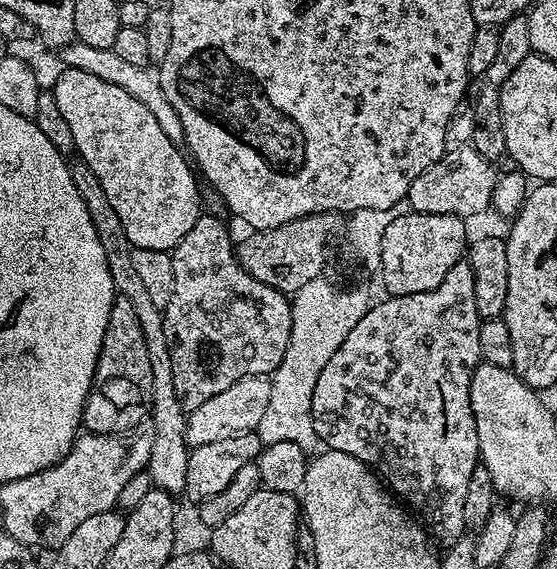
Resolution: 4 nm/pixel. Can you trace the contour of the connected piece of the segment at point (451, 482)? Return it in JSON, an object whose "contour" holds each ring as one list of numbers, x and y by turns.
{"contour":[[460,262,453,266,453,270,449,270,449,274,445,274,445,282,441,282,441,286,437,286,433,290,422,292,421,294,409,294,408,296,391,296,386,299,387,300,381,301,380,304,374,305,374,303,372,303,370,307,368,307,365,316,357,322,357,326,353,327,353,330,349,332,349,336,345,338,337,352,329,359,328,365,321,370,320,377,317,378,316,389,313,390,312,396,313,426,316,427,316,433,319,435,320,441,322,441,330,451,349,454,353,458,357,458,361,461,362,464,368,465,374,469,374,471,385,481,386,487,390,489,390,491,394,493,404,505,410,506,412,509,415,507,416,510,419,511,429,523,431,523,431,528,429,527,430,535,434,537,436,541,439,539,440,542,443,543,443,546,450,546,453,542,460,540,460,538,467,532,467,527,463,521,465,518,465,494,469,491,469,478,473,478,473,470,480,467,481,464,479,439,477,438,477,422,473,418,473,406,471,405,471,376,474,374,476,366,481,363,481,342,479,341,479,325,481,321,477,314,477,298,473,294,473,270,471,269,470,263]]}

